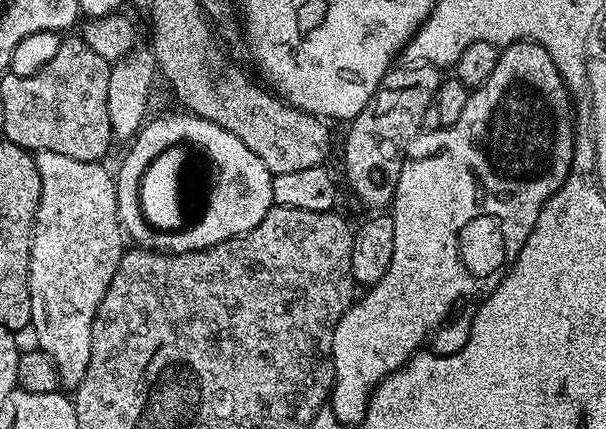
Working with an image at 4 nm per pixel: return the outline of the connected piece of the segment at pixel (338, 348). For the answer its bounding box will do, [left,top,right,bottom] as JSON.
[331,40,575,397]

